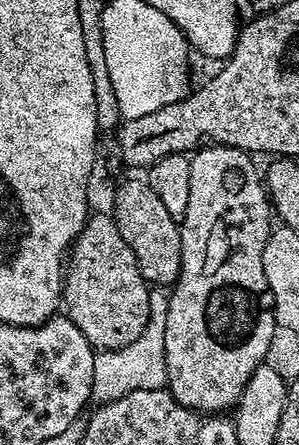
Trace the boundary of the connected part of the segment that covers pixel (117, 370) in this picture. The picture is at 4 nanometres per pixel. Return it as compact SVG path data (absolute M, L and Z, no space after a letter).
M163 290L151 292L151 317L137 342L112 352L100 351L93 362L93 386L91 400L107 404L133 390L167 388L167 363L165 362L165 318L167 317L168 293Z

